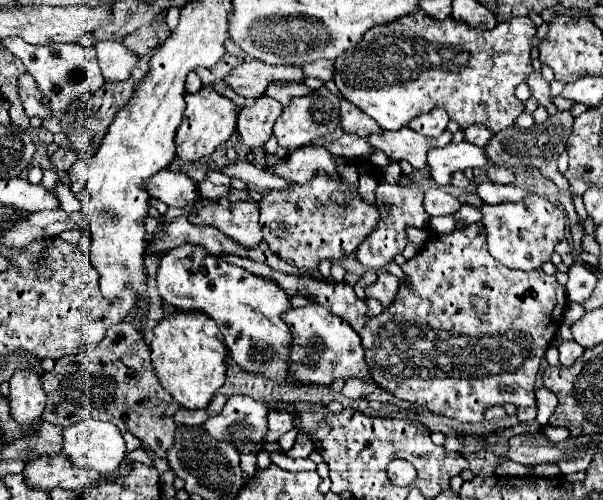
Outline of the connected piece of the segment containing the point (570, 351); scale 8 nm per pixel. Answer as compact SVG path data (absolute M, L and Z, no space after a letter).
M569 340L569 342L561 342L557 346L559 350L559 360L561 360L561 366L571 366L575 364L575 360L583 354L583 348L579 348L579 344L575 340Z

